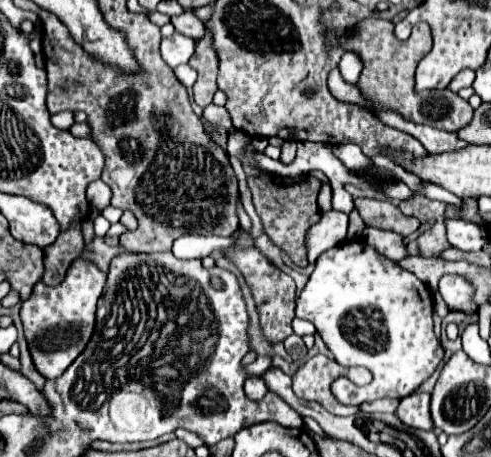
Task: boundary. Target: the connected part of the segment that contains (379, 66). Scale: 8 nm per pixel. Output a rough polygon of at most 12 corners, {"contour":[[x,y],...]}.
{"contour":[[367,18],[339,38],[361,58],[357,88],[377,110],[457,132],[473,108],[451,90],[413,94],[431,38]]}

